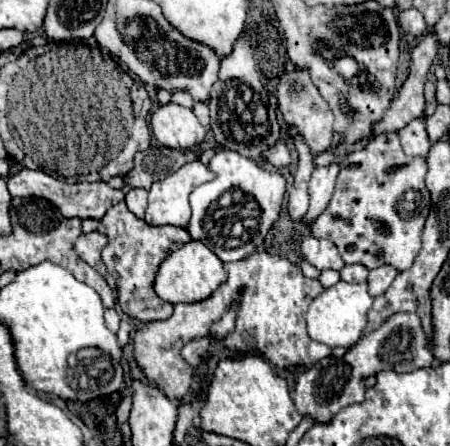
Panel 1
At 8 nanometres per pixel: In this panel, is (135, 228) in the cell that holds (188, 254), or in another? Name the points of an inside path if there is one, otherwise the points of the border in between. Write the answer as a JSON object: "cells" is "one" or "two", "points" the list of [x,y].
{"cells":"two","points":[[174,306],[172,303],[163,301],[155,293],[153,289],[155,275],[159,265],[168,257],[170,252],[177,250],[192,239]]}

